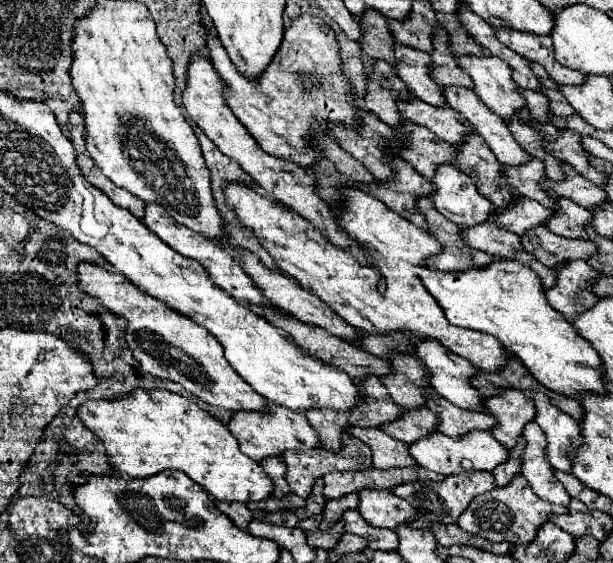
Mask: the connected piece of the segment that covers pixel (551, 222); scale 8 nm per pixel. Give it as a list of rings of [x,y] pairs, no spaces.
[[[557,197],[557,211],[553,211],[551,219],[545,221],[545,227],[557,235],[573,237],[573,239],[587,239],[583,233],[583,227],[591,221],[589,209]]]

